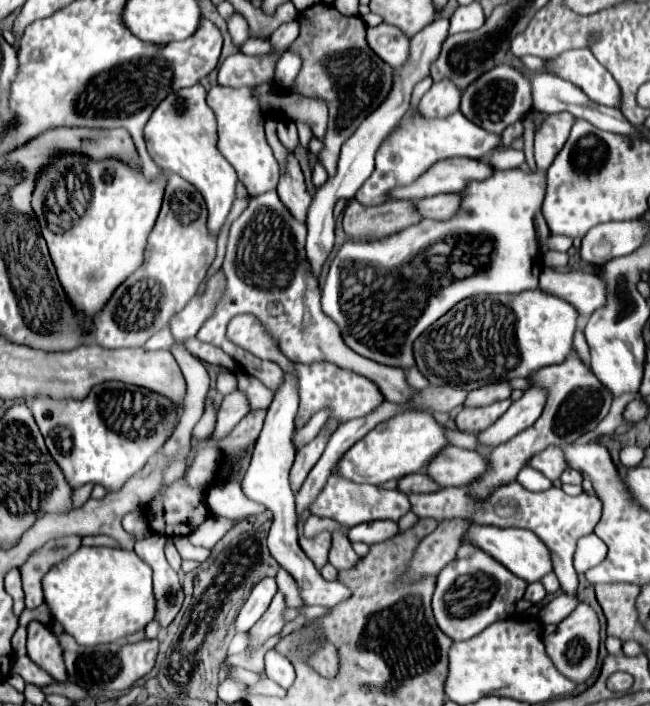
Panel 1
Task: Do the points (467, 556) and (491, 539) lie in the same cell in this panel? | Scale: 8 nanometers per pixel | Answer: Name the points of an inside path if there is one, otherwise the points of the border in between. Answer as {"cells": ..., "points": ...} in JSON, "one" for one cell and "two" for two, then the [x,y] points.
{"cells":"two","points":[[461,543],[471,544],[473,547],[486,552],[488,556],[491,556],[491,559],[497,560],[513,573]]}

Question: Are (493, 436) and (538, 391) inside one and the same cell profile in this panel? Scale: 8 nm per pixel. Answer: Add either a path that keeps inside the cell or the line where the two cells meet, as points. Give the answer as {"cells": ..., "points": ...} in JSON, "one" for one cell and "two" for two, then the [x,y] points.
{"cells":"one","points":[[529,412]]}

